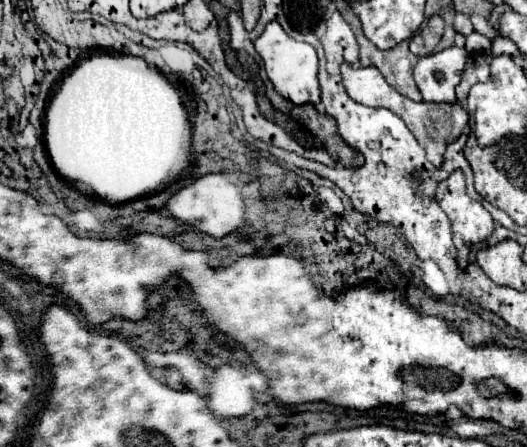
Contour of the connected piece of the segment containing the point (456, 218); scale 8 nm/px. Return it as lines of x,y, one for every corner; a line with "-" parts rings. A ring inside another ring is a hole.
460,169
452,171
448,179
440,181
438,191
436,191
436,201
440,203
440,207
444,209
444,213
448,215
448,219
452,223
454,245
458,249
458,263
460,263
460,267
466,267
468,265
468,249
470,249
470,245
476,243
476,241
484,241
486,237
492,235
492,231
494,231
492,215
482,207
480,201
474,201
474,199
468,197
466,185
464,185
464,173

